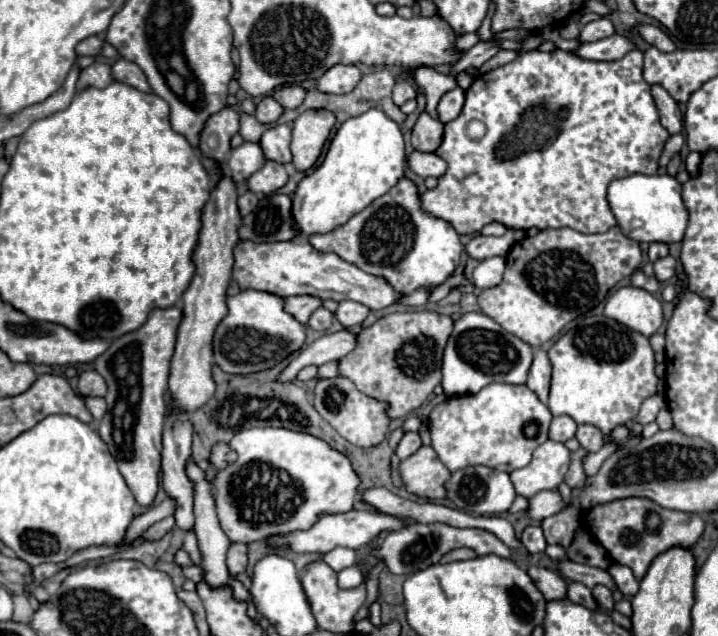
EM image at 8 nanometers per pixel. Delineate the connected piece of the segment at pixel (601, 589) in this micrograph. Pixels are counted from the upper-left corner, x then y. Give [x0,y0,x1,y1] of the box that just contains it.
[591,586,615,612]

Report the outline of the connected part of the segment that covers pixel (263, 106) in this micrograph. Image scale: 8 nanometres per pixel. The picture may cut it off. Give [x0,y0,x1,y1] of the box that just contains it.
[255,96,283,124]

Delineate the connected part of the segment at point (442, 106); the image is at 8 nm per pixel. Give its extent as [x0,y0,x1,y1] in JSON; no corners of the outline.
[437,86,465,124]

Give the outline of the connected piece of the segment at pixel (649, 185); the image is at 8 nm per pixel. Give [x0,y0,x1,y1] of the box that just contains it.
[607,174,689,244]

